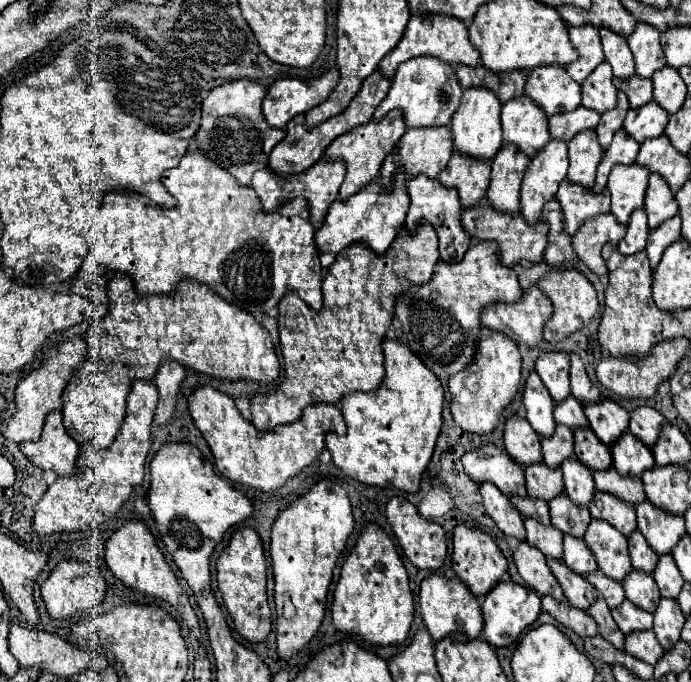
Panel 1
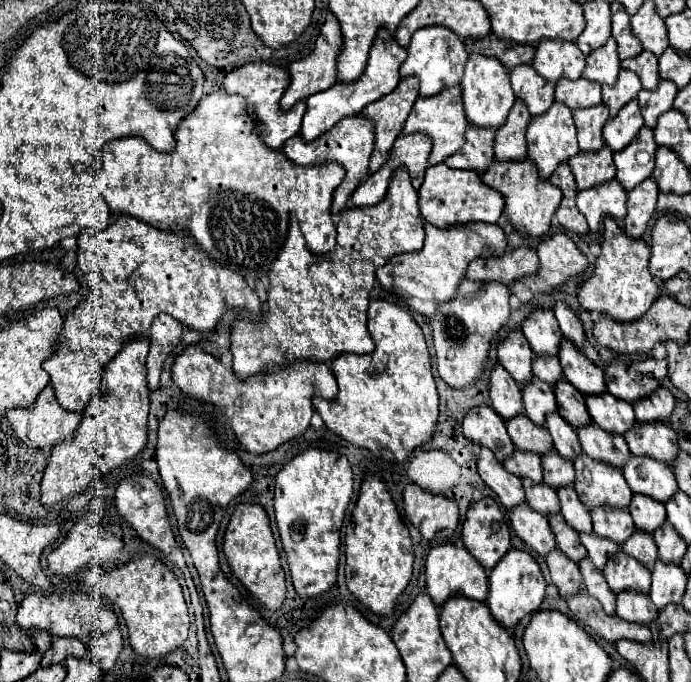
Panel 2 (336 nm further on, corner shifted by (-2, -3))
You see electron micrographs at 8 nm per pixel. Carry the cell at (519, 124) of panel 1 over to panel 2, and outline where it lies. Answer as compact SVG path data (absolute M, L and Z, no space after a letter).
M532 65L514 67L510 71L512 89L522 99L532 115L542 115L554 103L554 83L540 77Z

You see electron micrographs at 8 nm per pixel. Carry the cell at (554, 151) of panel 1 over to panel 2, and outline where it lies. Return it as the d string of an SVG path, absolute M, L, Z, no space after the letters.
M558 101L546 113L536 115L530 121L530 125L526 129L526 141L528 141L528 159L532 159L536 163L542 179L548 179L562 161L566 161L568 157L572 157L580 151L578 141L576 141L576 127L574 127L572 111L564 103L558 103Z

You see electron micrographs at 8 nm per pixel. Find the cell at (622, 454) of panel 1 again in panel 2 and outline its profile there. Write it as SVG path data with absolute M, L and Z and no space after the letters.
M608 391L600 395L586 395L586 407L592 421L608 433L624 435L634 425L634 411L628 401L616 399Z

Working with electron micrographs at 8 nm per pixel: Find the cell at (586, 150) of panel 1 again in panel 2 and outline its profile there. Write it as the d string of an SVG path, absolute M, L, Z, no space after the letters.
M604 103L588 109L574 111L574 121L578 129L578 143L580 151L598 151L604 147L602 127L608 121L608 107Z

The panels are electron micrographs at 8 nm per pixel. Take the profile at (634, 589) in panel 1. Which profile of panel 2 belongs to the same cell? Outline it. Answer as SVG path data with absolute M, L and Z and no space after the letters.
M636 529L636 531L624 541L622 549L624 549L628 555L640 559L650 571L652 571L652 567L654 567L654 563L656 563L656 559L658 559L658 549L656 549L654 537L648 535L648 531L642 531L642 529Z

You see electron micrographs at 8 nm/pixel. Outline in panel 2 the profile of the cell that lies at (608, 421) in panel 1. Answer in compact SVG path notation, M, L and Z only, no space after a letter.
M570 339L560 341L558 359L564 371L564 379L572 383L580 393L594 395L606 391L604 371L598 365L594 365L580 349L576 349Z

